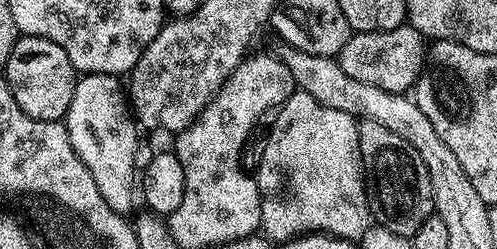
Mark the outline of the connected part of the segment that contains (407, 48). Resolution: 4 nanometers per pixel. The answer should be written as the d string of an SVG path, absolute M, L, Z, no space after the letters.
M406 22L395 30L353 32L339 53L339 63L350 78L356 78L370 86L379 86L379 90L405 94L416 85L421 76L421 69L425 67L426 51L426 37L421 36L419 30Z

